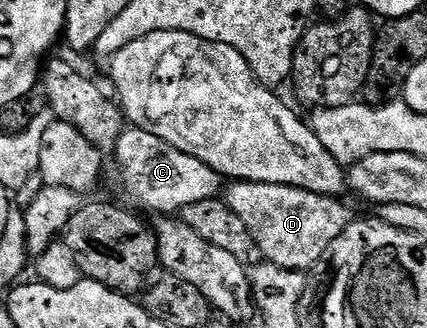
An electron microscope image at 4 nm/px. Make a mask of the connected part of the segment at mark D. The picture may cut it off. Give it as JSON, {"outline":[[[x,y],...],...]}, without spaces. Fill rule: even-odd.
{"outline":[[[236,181],[229,187],[232,188],[226,197],[227,207],[242,221],[252,236],[257,252],[267,262],[282,269],[304,273],[315,267],[328,246],[354,219],[347,205],[339,203],[332,195],[319,195],[306,189],[273,183]]]}

